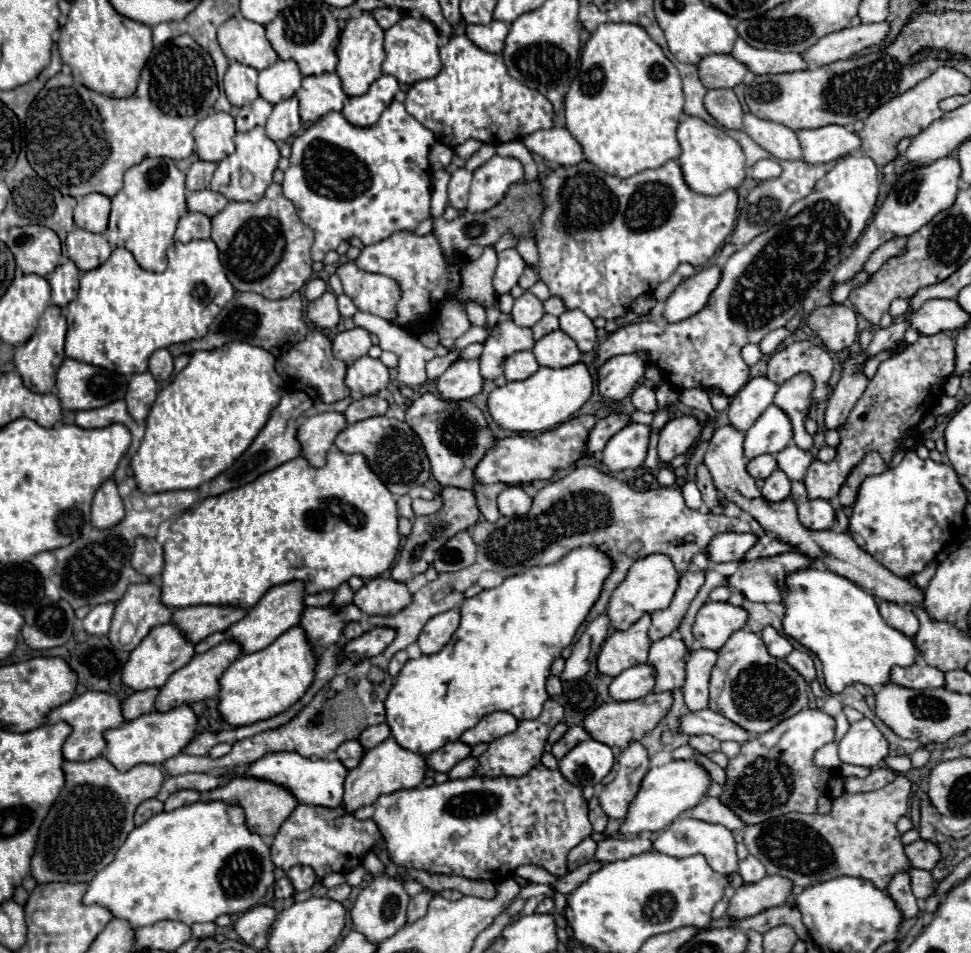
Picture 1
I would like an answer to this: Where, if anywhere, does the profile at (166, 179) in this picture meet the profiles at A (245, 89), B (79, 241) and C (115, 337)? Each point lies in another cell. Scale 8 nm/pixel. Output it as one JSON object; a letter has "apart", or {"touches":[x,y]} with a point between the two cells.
{"A":"apart","B":{"touches":[107,240]},"C":{"touches":[142,266]}}

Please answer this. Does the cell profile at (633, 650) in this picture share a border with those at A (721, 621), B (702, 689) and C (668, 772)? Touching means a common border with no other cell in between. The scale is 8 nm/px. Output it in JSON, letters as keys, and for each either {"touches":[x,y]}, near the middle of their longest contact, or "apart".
{"A":"apart","B":"apart","C":"apart"}

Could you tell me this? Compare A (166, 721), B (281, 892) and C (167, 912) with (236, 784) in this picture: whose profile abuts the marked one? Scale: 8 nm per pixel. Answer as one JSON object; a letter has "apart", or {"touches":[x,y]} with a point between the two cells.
{"A":"apart","B":"apart","C":{"touches":[244,815]}}

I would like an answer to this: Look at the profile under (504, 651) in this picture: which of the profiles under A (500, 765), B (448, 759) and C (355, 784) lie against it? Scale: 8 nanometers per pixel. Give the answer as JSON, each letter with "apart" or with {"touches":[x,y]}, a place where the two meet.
{"A":{"touches":[538,715]},"B":{"touches":[442,746]},"C":{"touches":[405,748]}}

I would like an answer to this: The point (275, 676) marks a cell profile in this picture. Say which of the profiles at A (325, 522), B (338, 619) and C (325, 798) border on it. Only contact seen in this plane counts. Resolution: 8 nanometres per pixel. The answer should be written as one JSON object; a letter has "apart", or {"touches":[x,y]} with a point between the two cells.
{"A":"apart","B":{"touches":[306,637]},"C":"apart"}

